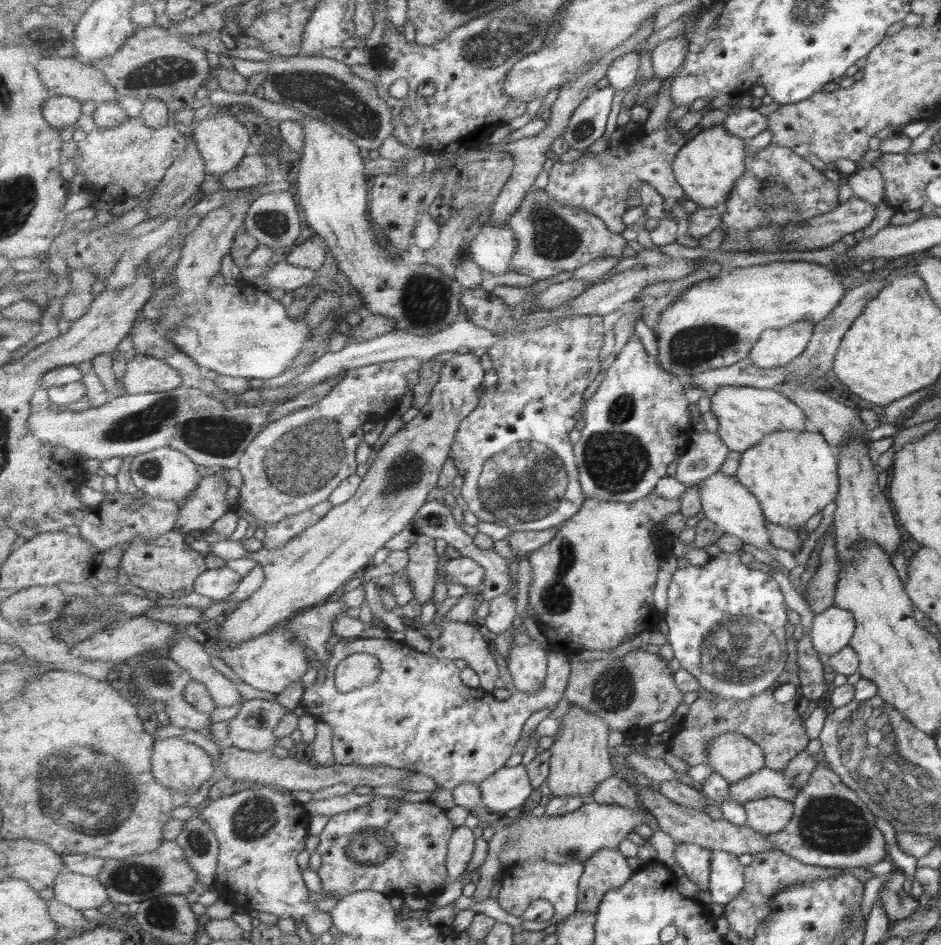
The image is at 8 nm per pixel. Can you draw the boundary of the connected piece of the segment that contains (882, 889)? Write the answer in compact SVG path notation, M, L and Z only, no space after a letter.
M897 869L889 874L878 888L878 899L881 901L881 907L887 919L905 918L915 912L918 906L918 900L913 898L901 889L904 881L904 870Z

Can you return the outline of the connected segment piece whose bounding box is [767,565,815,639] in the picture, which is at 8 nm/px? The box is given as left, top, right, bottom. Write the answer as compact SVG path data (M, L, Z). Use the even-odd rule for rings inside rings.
M768 565L768 575L775 580L779 593L783 597L785 606L796 612L800 618L800 626L802 627L803 634L809 638L811 632L811 624L813 622L813 612L809 610L804 598L796 591L793 585L789 582L788 578L780 572L779 569Z

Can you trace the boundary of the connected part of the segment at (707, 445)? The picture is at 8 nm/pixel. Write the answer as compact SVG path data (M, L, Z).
M695 432L691 437L692 443L680 456L674 475L681 479L687 488L719 471L725 455L729 452L721 439L711 432Z

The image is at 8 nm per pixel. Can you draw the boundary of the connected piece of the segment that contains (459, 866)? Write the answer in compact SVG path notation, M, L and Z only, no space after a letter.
M459 825L448 842L448 876L449 882L459 878L467 862L471 862L476 849L475 832L467 826Z

